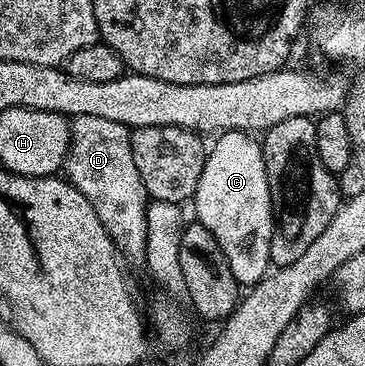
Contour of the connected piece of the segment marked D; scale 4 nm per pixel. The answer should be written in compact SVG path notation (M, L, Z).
M76 115L69 123L69 151L65 157L63 170L68 181L72 182L75 188L79 188L79 192L83 192L87 200L91 200L91 208L95 208L95 216L103 220L103 228L107 228L122 259L126 263L144 263L147 248L147 208L151 199L145 191L143 179L139 177L139 168L135 168L135 158L131 156L130 133L130 127L119 124L115 120L103 120L103 116Z

